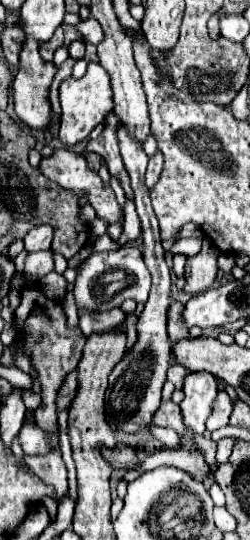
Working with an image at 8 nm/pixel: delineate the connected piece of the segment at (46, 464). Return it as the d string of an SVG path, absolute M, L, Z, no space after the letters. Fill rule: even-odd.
M52 440L52 442L54 442L54 454L46 454L46 458L26 456L26 464L42 482L54 488L56 502L60 502L60 498L68 492L68 480L66 480L66 466L58 450L58 440Z

